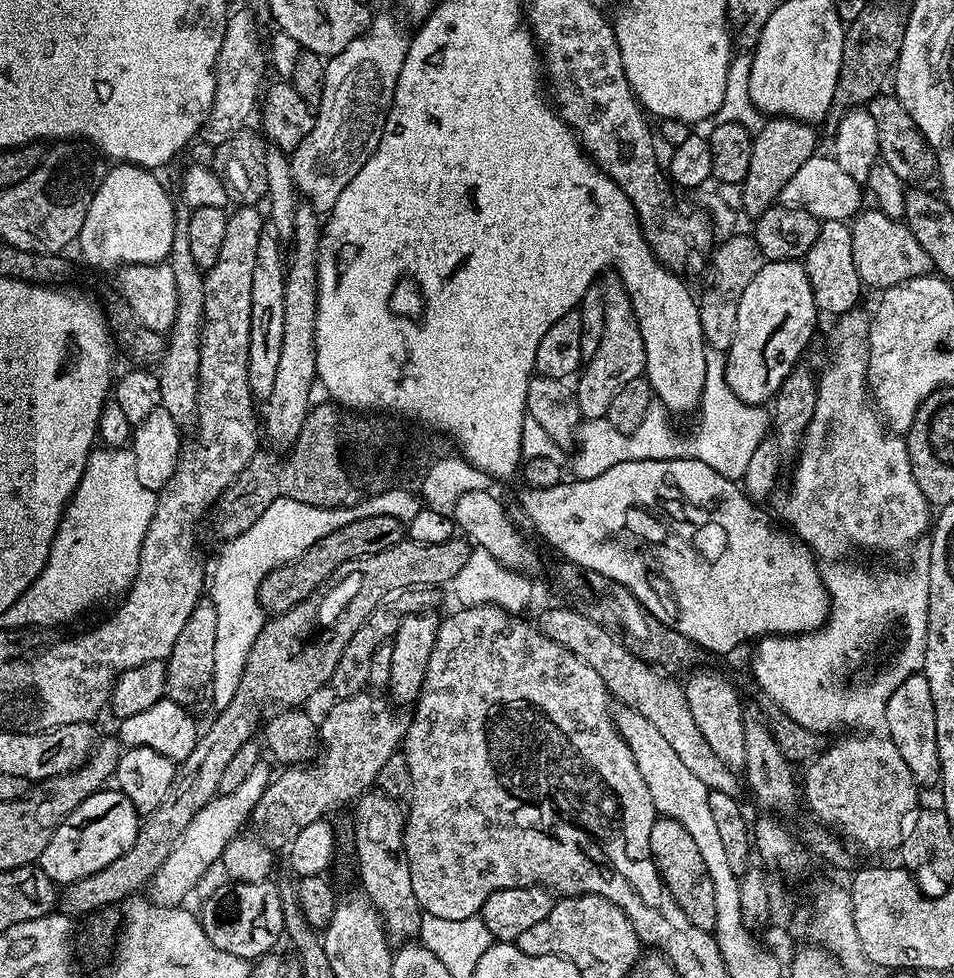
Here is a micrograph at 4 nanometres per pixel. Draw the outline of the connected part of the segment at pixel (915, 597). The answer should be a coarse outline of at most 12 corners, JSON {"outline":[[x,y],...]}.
{"outline":[[823,565],[828,623],[766,636],[752,672],[798,724],[886,729],[926,654],[909,572]]}

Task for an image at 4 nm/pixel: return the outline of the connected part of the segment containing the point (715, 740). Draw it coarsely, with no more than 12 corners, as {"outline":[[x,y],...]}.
{"outline":[[720,672],[683,681],[690,714],[726,767],[746,762],[745,709]]}

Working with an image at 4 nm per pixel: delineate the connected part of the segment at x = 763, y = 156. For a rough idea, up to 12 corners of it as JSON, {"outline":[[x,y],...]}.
{"outline":[[789,116],[752,137],[743,214],[773,207],[798,166],[817,155],[816,130]]}

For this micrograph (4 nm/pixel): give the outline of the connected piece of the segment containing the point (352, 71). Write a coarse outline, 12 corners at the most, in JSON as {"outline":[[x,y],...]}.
{"outline":[[397,17],[325,63],[310,134],[290,154],[317,214],[382,138],[409,37]]}

